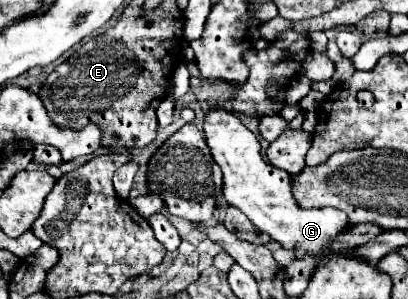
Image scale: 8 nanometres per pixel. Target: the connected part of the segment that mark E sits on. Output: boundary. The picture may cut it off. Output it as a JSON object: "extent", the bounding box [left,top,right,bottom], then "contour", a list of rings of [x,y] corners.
{"extent":[39,19,183,151],"contour":[[[119,19],[115,27],[109,27],[105,33],[85,41],[73,57],[49,73],[39,97],[49,117],[59,127],[83,129],[89,123],[97,123],[103,129],[103,147],[125,151],[145,147],[155,139],[157,133],[155,111],[165,97],[165,85],[183,59],[179,49],[183,49],[183,19],[139,19],[139,23]]]}

